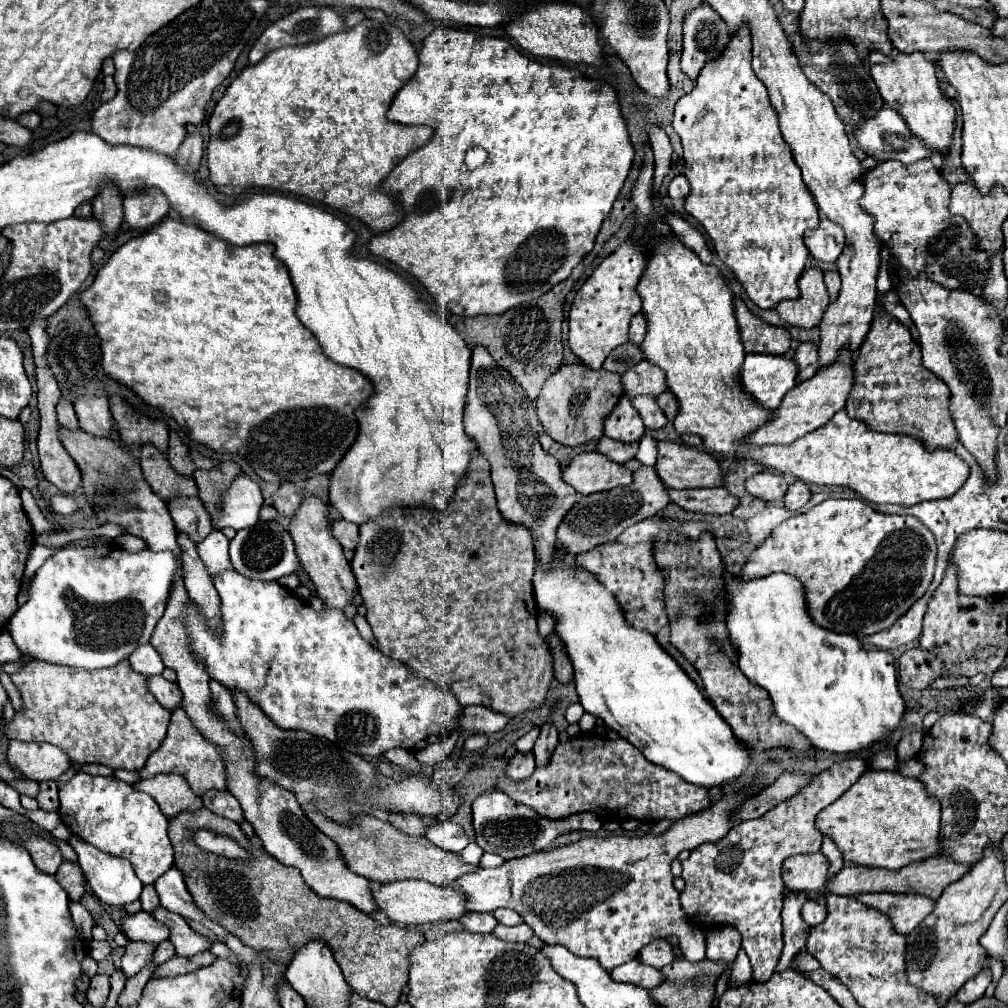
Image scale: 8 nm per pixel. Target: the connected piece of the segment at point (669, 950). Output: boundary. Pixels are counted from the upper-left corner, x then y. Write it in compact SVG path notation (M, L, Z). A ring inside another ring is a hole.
M657 938L651 944L641 948L639 960L649 964L649 966L655 966L657 970L661 970L663 966L673 962L673 946L669 944L667 938Z

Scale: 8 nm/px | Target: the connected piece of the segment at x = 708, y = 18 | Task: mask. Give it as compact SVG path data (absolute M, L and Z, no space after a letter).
M703 4L695 8L683 26L683 54L681 54L681 72L687 74L693 82L697 80L701 68L723 54L729 42L729 28L709 8Z

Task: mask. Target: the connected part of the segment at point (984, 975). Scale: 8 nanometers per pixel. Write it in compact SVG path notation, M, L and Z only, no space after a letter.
M983 968L981 974L977 974L975 978L971 978L969 982L963 984L963 988L955 994L955 1000L961 1004L971 1004L975 1000L979 1000L985 994L985 988L991 982L991 970Z

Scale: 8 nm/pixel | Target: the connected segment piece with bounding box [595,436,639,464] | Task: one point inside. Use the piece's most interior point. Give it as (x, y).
(613, 449)

